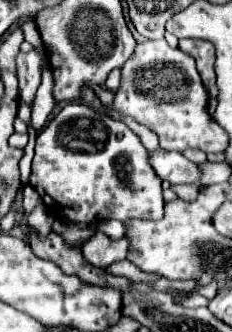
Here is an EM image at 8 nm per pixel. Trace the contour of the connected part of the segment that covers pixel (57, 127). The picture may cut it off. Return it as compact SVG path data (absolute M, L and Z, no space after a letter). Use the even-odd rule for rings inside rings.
M67 103L37 135L29 185L41 195L53 215L63 215L75 222L87 224L110 219L127 221L163 217L161 179L147 163L147 149L141 145L139 137L125 123L113 121L83 103Z

